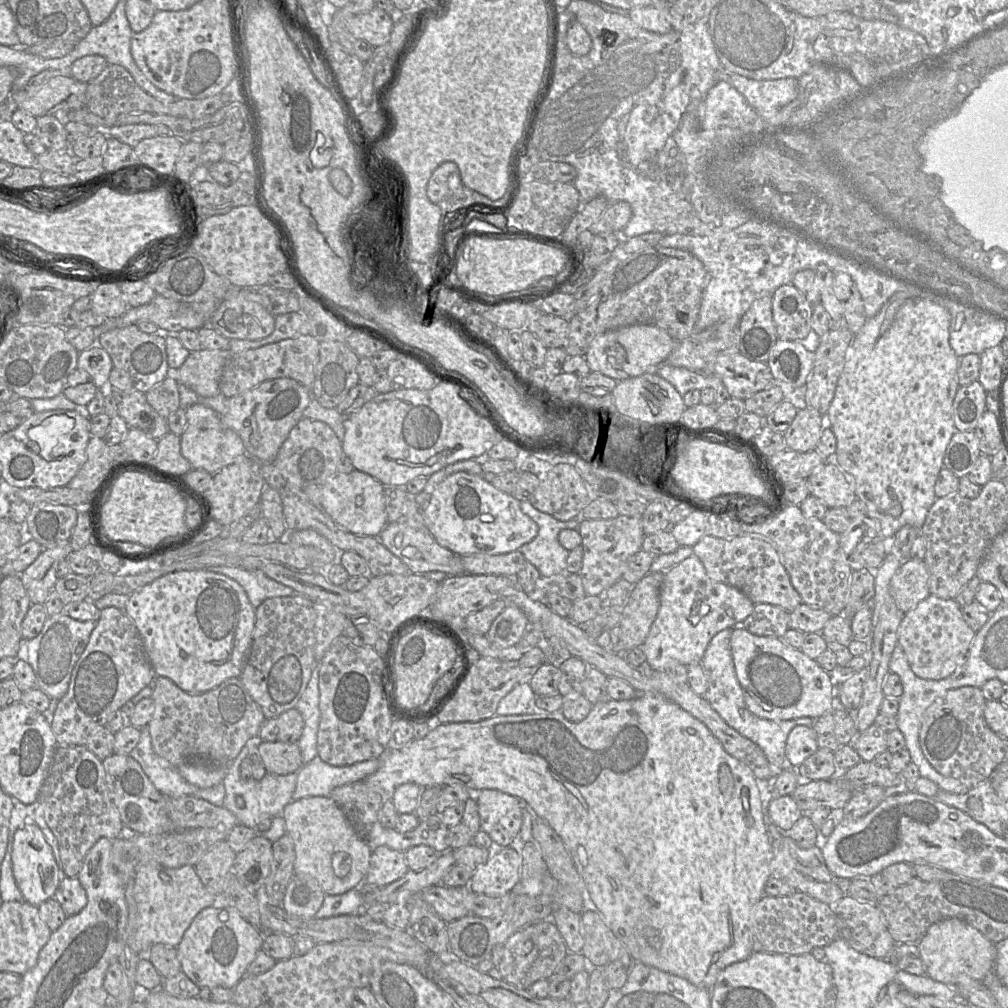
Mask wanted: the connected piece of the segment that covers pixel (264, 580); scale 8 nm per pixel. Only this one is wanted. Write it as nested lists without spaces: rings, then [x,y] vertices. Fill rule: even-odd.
[[[215,566],[205,570],[222,574],[238,582],[245,590],[255,609],[269,598],[289,597],[296,594],[293,589],[269,578],[262,571]]]

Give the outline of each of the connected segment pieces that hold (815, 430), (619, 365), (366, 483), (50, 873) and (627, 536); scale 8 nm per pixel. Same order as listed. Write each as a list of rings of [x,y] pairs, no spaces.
[[[806,407],[797,414],[788,429],[783,433],[787,449],[808,452],[815,450],[826,426],[825,416]]]
[[[633,324],[598,335],[584,356],[591,372],[599,372],[620,381],[640,376],[665,363],[676,344],[673,337],[655,325]]]
[[[354,468],[350,473],[335,473],[322,485],[321,508],[346,531],[360,536],[377,536],[388,524],[384,486],[371,475]]]
[[[27,824],[15,832],[11,859],[13,876],[24,901],[39,906],[54,897],[62,877],[65,876],[59,869],[52,849],[37,825]]]
[[[619,515],[613,519],[590,520],[579,519],[578,531],[582,537],[583,560],[579,572],[586,595],[602,596],[618,580],[629,558],[642,550],[645,533],[641,517]]]

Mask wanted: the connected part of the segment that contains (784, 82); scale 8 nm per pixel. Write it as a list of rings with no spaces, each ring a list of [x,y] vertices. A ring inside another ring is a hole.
[[[736,73],[729,75],[729,82],[758,113],[777,112],[793,101],[798,94],[796,78],[756,80]]]

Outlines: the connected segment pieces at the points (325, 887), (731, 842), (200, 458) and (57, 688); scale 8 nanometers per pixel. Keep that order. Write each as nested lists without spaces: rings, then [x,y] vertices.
[[[313,796],[291,801],[282,817],[294,844],[294,874],[315,878],[326,895],[343,894],[364,884],[372,851],[332,798]]]
[[[638,693],[636,697],[629,700],[612,700],[594,704],[589,714],[582,721],[573,723],[567,720],[561,710],[555,712],[539,711],[534,714],[525,715],[504,715],[493,716],[492,718],[481,720],[478,722],[461,722],[461,723],[445,723],[430,730],[429,733],[420,740],[412,740],[405,746],[398,750],[386,750],[386,752],[379,758],[380,766],[378,770],[368,776],[364,781],[375,792],[382,796],[382,803],[385,799],[392,799],[392,794],[395,789],[405,783],[414,783],[422,788],[433,786],[449,786],[460,785],[465,789],[484,790],[495,789],[517,797],[523,801],[534,812],[535,817],[544,820],[562,839],[566,850],[572,858],[574,866],[582,877],[586,890],[588,907],[594,908],[600,913],[606,925],[611,929],[613,934],[622,942],[634,962],[641,962],[645,965],[657,968],[659,970],[680,976],[690,983],[705,989],[712,989],[719,973],[727,966],[736,962],[742,961],[753,953],[752,935],[750,931],[750,914],[753,907],[764,896],[765,885],[768,880],[773,877],[771,875],[771,861],[773,859],[773,850],[771,845],[771,837],[768,833],[764,822],[764,815],[762,810],[762,801],[760,792],[757,786],[757,778],[752,773],[751,769],[740,762],[738,759],[729,755],[723,748],[722,744],[711,733],[711,731],[698,719],[693,717],[690,713],[682,709],[674,702],[666,699],[659,693]]]
[[[194,404],[186,409],[187,426],[180,436],[182,456],[189,461],[192,469],[205,470],[215,474],[246,455],[239,435],[227,428],[214,410],[202,404]]]
[[[63,612],[49,616],[41,632],[35,638],[27,641],[27,662],[33,669],[37,687],[51,698],[48,709],[42,712],[49,722],[52,720],[56,708],[52,699],[59,700],[67,692],[73,669],[86,649],[96,625],[97,621],[79,621]]]

